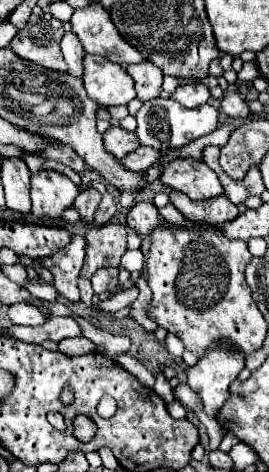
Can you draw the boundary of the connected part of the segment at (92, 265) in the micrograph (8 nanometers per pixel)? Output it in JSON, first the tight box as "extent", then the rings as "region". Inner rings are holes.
{"extent":[81,224,127,280],"region":[[[105,224],[89,228],[85,232],[87,256],[81,268],[81,278],[91,280],[99,268],[119,266],[121,256],[127,250],[127,230],[121,224]]]}

